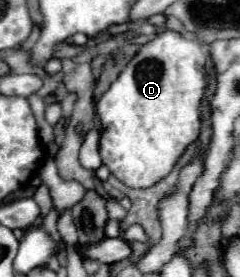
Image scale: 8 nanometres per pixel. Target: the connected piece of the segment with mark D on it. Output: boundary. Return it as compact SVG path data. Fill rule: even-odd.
M167 29L139 49L107 93L97 101L103 165L127 187L147 189L157 185L199 137L205 65L207 51L197 41Z

